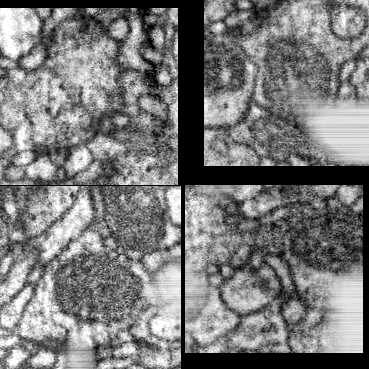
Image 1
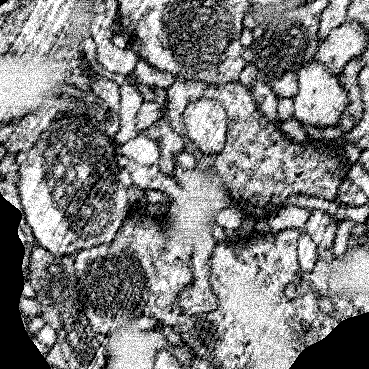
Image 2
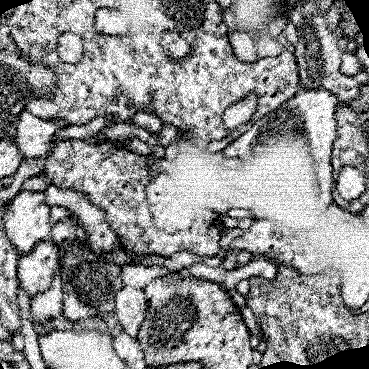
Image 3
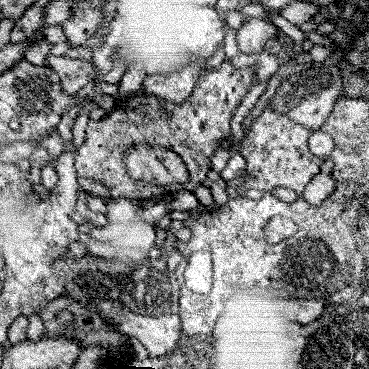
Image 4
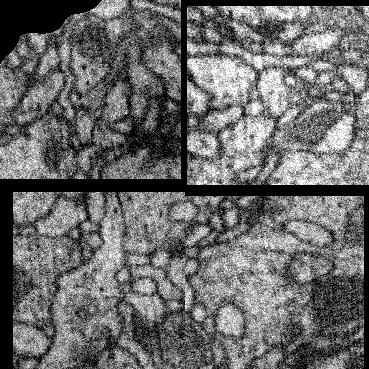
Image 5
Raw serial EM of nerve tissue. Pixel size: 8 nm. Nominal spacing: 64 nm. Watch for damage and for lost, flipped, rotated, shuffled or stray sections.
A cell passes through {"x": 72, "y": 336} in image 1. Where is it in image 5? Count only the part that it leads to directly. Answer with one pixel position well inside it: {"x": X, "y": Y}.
{"x": 44, "y": 149}

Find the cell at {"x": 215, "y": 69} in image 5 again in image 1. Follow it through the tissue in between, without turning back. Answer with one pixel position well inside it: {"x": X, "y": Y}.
{"x": 12, "y": 28}

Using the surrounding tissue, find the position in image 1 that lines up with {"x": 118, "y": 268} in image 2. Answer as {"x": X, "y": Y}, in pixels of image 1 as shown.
{"x": 285, "y": 70}

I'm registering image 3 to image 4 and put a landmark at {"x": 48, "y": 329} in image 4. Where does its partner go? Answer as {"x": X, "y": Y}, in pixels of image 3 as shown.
{"x": 363, "y": 192}

